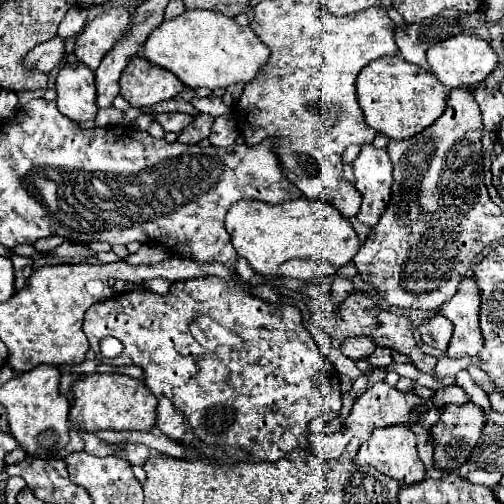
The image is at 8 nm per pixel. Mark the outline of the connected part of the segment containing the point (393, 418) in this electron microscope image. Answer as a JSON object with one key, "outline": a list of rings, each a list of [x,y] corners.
{"outline":[[[378,381],[356,399],[350,415],[344,421],[342,431],[334,433],[334,435],[314,433],[310,437],[310,441],[318,453],[328,457],[328,453],[338,455],[346,447],[346,443],[354,437],[358,437],[360,441],[368,441],[368,437],[372,437],[372,431],[376,427],[388,427],[388,425],[402,423],[402,425],[408,425],[412,429],[412,433],[422,435],[422,433],[428,433],[432,429],[432,425],[436,425],[438,417],[440,417],[440,409],[436,409],[430,401],[418,397],[416,393],[402,393],[396,387],[390,387],[386,381]]]}

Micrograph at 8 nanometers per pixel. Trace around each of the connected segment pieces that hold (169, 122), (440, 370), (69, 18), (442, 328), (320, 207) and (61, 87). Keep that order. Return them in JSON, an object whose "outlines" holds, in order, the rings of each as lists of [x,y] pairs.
{"outlines":[[[[162,113],[156,115],[154,119],[164,127],[164,131],[174,131],[174,133],[180,133],[184,127],[192,123],[192,115],[184,115],[184,113]]],[[[442,355],[434,367],[434,375],[438,379],[442,377],[450,377],[450,375],[456,375],[460,369],[467,369],[470,366],[479,365],[478,357],[462,357],[460,359],[450,359],[446,355]]],[[[82,5],[70,7],[68,13],[66,13],[66,17],[62,19],[62,23],[58,27],[58,35],[64,37],[64,39],[78,35],[82,31],[82,27],[86,25],[86,17],[88,17],[86,7],[82,7]]],[[[438,315],[438,317],[430,319],[428,323],[420,325],[420,337],[426,345],[444,353],[448,347],[448,341],[452,337],[452,323],[446,317]]],[[[292,199],[278,205],[238,201],[226,213],[226,231],[238,257],[246,259],[254,273],[300,281],[334,275],[360,249],[360,239],[350,221],[332,205],[316,199]]],[[[84,63],[62,65],[56,77],[56,105],[60,113],[76,123],[92,121],[96,117],[96,83],[94,71]]]]}

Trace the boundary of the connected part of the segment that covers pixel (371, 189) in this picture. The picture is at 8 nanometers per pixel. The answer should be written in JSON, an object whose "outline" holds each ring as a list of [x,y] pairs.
{"outline":[[[362,145],[352,167],[356,175],[356,189],[362,195],[362,205],[356,219],[368,227],[376,227],[392,193],[392,161],[386,149]]]}

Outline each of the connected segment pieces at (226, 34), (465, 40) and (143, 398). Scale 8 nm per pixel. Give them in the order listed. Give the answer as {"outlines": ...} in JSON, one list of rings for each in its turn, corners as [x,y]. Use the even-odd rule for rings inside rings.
{"outlines":[[[[194,9],[166,19],[144,43],[142,53],[152,65],[172,71],[186,87],[230,87],[238,81],[250,83],[262,65],[268,63],[270,49],[256,37],[250,27],[240,27],[234,19],[218,13]]],[[[458,33],[442,43],[436,43],[428,51],[428,65],[430,71],[442,81],[444,87],[454,89],[454,87],[474,87],[482,83],[496,67],[498,67],[498,55],[496,51],[478,35],[466,35]]],[[[116,373],[84,375],[74,385],[74,401],[68,421],[78,431],[150,431],[156,427],[156,397],[140,379]]]]}

